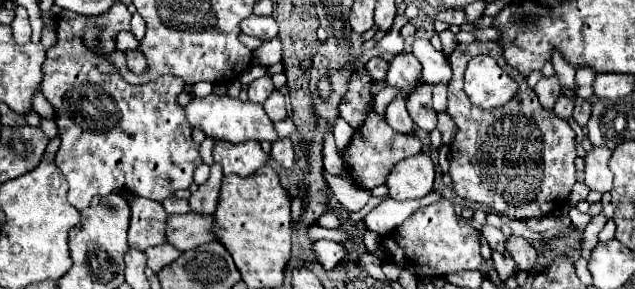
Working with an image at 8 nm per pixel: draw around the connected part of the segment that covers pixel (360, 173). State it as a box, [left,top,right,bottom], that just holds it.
[344,117,422,191]

